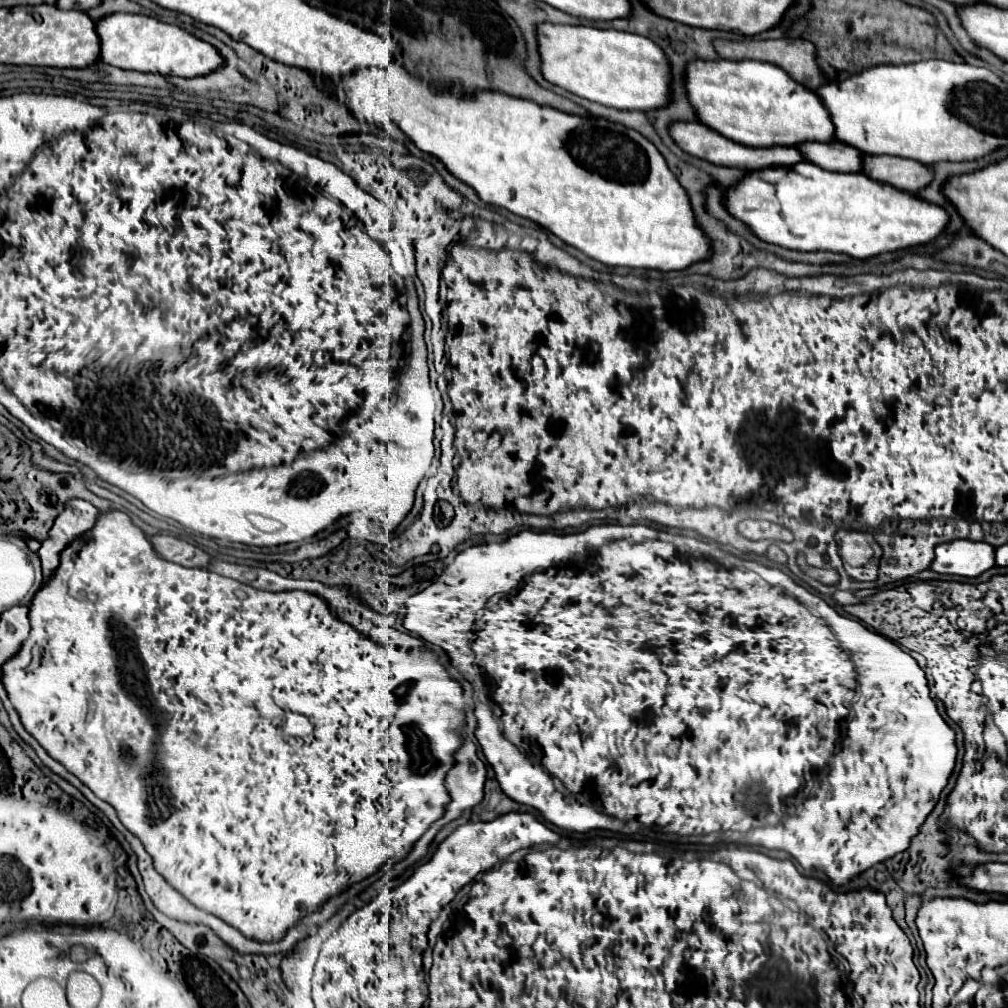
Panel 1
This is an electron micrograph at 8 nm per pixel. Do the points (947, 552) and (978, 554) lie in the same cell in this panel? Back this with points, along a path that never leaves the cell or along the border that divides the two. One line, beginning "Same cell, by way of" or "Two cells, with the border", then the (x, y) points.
Same cell, by way of (961, 556)

